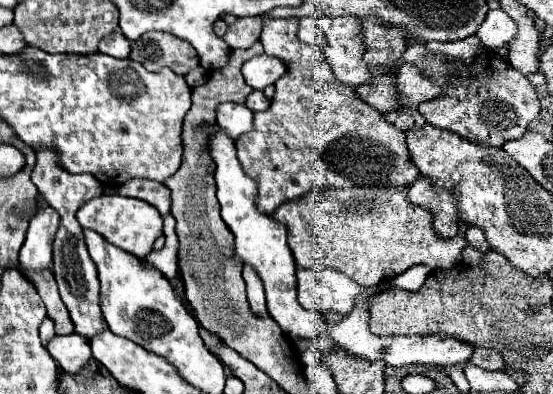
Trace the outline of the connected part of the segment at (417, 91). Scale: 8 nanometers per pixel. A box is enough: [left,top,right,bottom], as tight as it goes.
[398,66,444,108]

